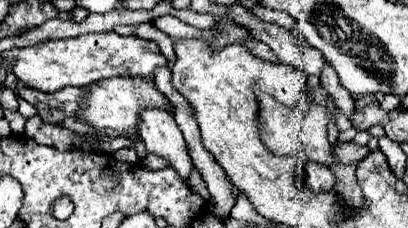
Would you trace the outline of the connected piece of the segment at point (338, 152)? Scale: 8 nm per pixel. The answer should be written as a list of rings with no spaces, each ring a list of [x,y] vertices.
[[[337,142],[333,146],[333,156],[335,156],[335,162],[339,162],[339,164],[357,164],[367,154],[369,154],[369,146],[365,146],[365,144]]]

